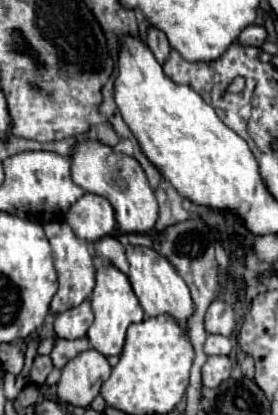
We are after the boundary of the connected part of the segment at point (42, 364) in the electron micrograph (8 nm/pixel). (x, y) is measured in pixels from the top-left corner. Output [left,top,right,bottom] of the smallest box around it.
[30,356,54,386]

